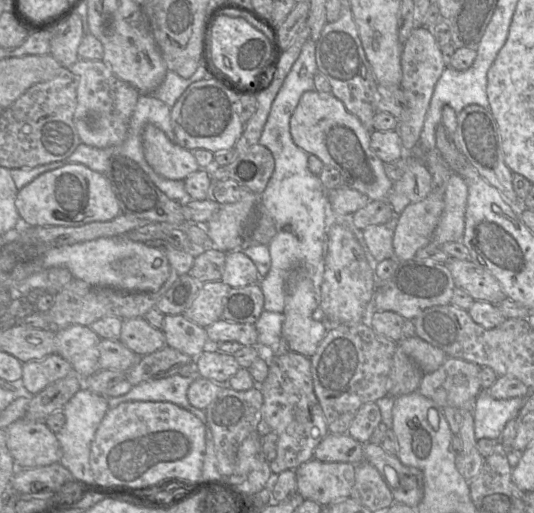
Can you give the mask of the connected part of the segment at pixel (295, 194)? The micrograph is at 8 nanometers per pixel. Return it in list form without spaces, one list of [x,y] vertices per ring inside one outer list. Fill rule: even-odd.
[[[310,38],[307,39],[301,49],[299,57],[294,62],[272,103],[271,110],[259,139],[259,144],[265,146],[271,151],[275,161],[274,172],[267,183],[265,190],[259,196],[259,204],[262,210],[268,213],[275,221],[277,233],[268,244],[271,257],[271,268],[268,274],[259,281],[259,285],[264,295],[264,310],[254,325],[258,332],[259,349],[262,351],[270,350],[274,354],[279,353],[279,345],[282,338],[282,325],[284,322],[283,311],[285,307],[285,282],[289,277],[289,274],[296,268],[302,268],[307,271],[308,276],[313,282],[313,275],[316,272],[318,264],[322,260],[324,241],[325,236],[327,235],[327,216],[329,213],[327,192],[325,187],[323,187],[319,176],[313,174],[309,169],[309,154],[294,143],[290,132],[290,119],[301,96],[306,91],[316,90],[314,76],[318,72],[318,69],[315,51],[316,42]]]

